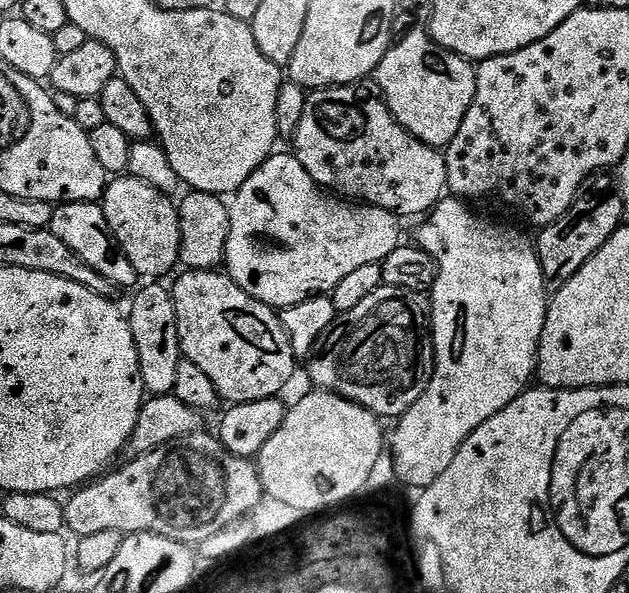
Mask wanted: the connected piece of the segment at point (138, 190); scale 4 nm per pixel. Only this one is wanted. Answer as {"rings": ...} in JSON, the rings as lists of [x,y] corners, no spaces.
{"rings":[[[124,174],[113,179],[104,191],[102,207],[106,214],[106,222],[110,222],[110,230],[114,230],[114,238],[120,243],[120,249],[132,263],[132,269],[137,277],[164,278],[160,276],[166,275],[167,272],[177,271],[180,264],[180,214],[174,200],[172,204],[172,199],[171,195],[158,191],[145,180],[140,180],[131,174]]]}

